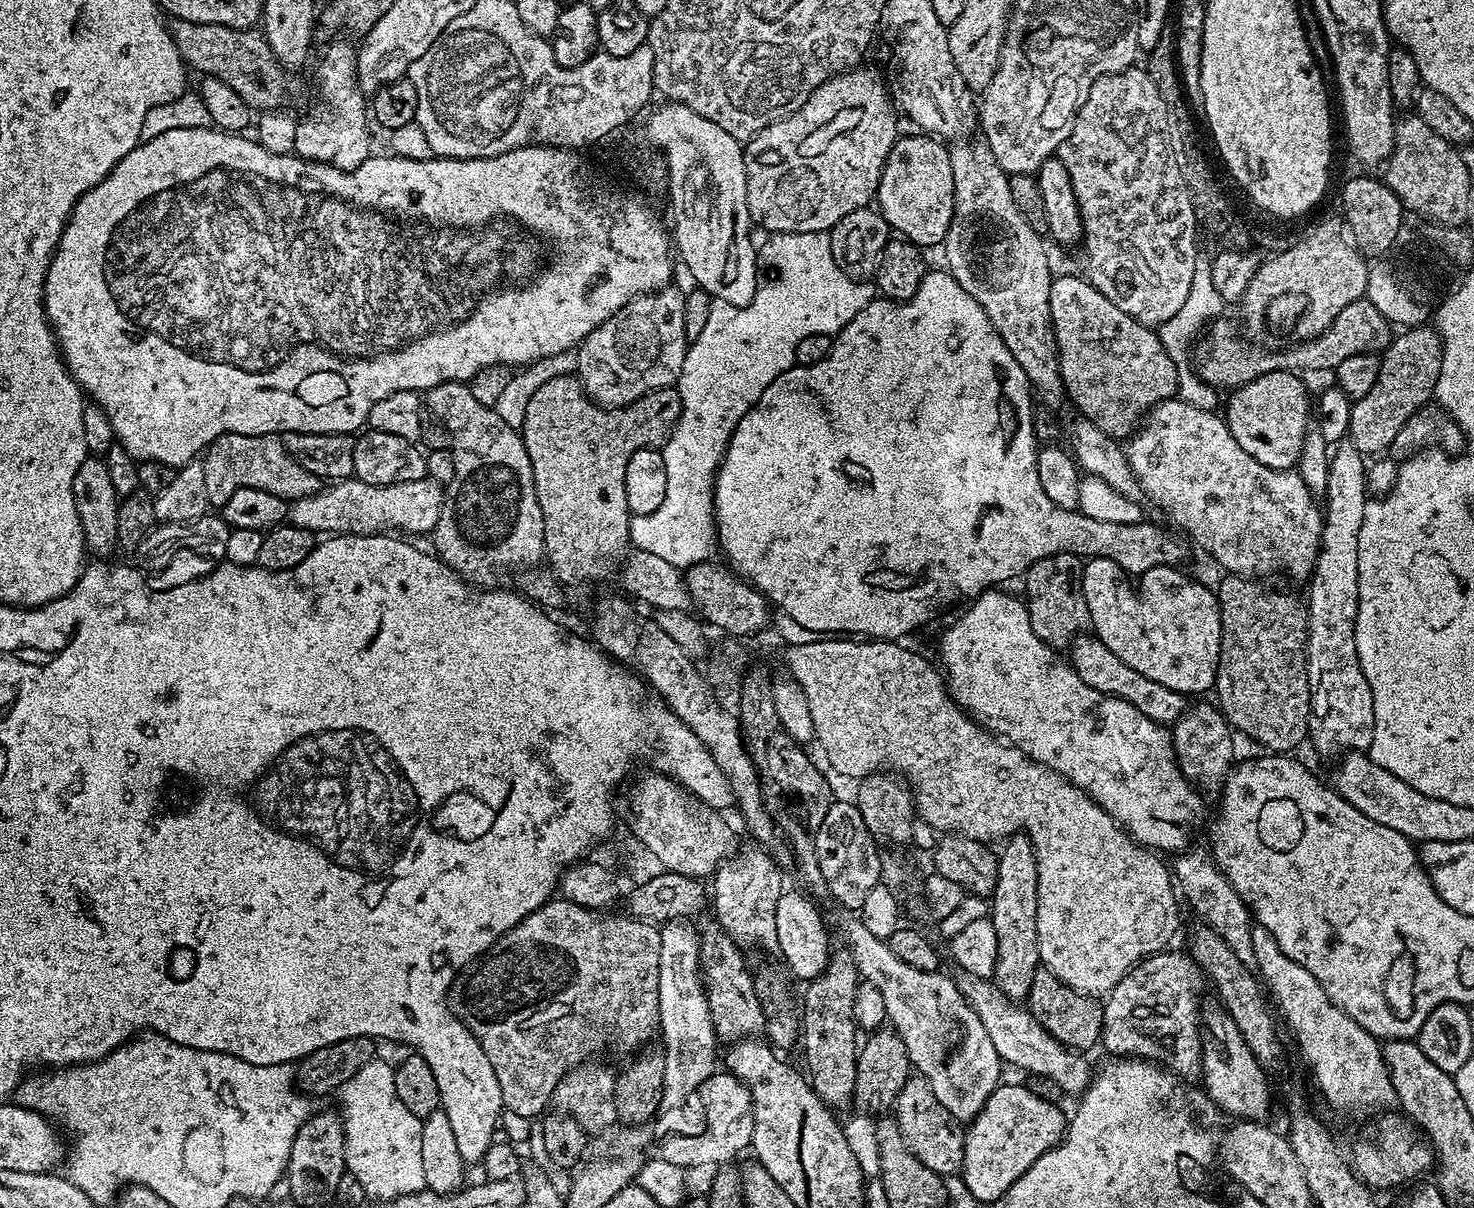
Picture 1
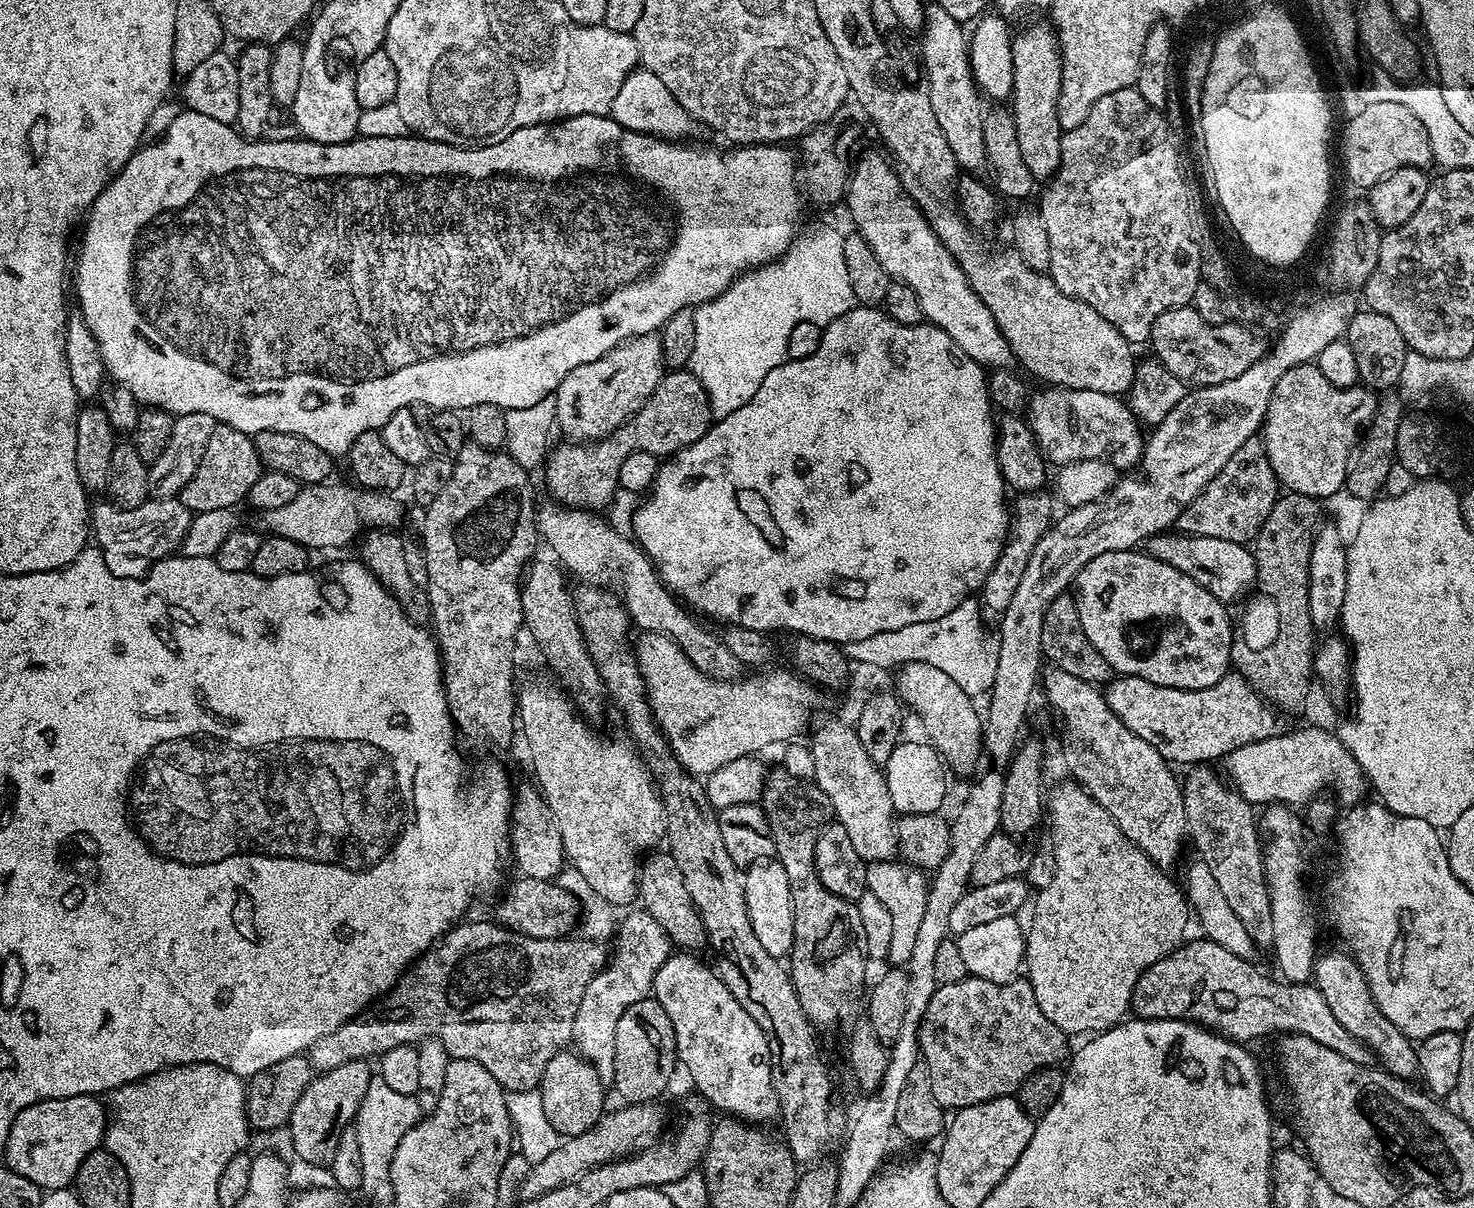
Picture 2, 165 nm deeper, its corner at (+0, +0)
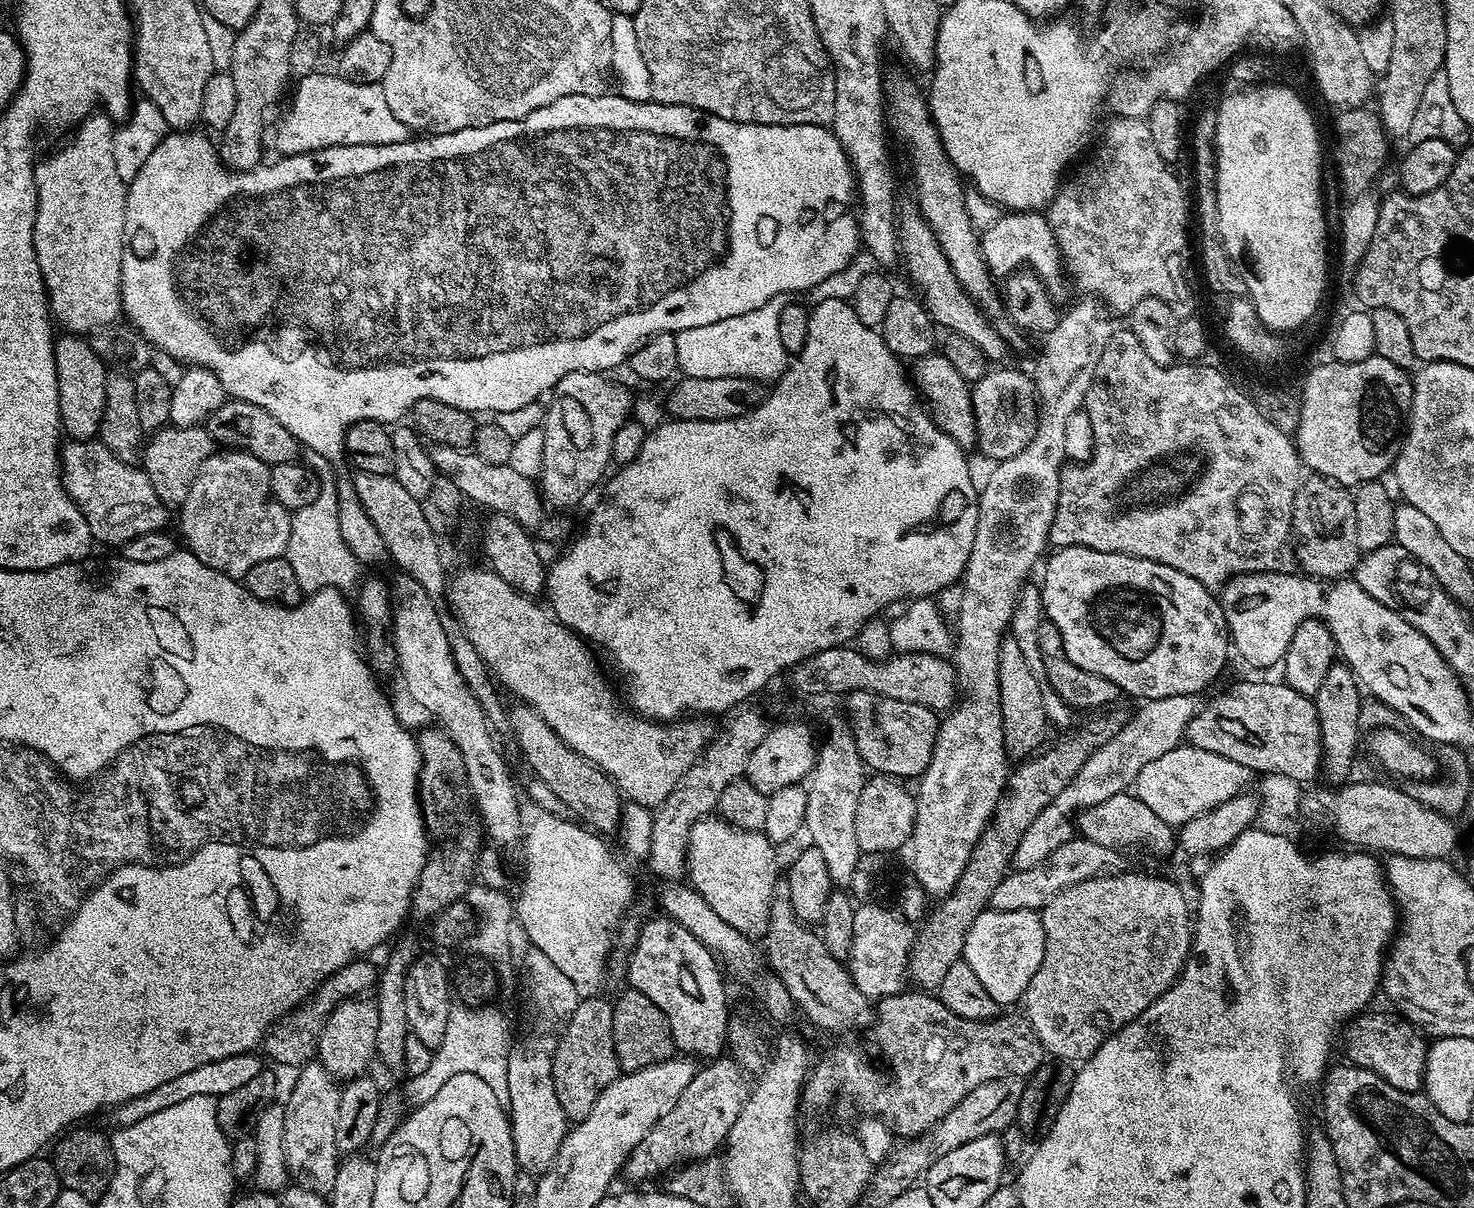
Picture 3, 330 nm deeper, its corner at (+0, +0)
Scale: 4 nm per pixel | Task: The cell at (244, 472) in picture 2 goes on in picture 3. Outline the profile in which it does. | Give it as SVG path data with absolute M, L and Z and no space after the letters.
M165 426L147 437L142 449L142 467L154 486L154 494L166 506L179 506L186 502L190 486L197 472L214 451L214 441L207 427L177 428Z

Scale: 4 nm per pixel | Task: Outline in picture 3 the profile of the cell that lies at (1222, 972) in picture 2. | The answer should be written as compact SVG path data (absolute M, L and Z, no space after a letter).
M1365 1010L1343 1025L1347 1063L1378 1074L1378 1078L1390 1082L1390 1086L1398 1086L1398 1090L1420 1092L1424 1086L1429 1046L1425 1033L1395 1011L1372 1011Z

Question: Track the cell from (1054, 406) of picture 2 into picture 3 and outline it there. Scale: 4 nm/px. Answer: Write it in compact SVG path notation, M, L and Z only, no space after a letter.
M993 367L980 381L973 383L971 389L972 409L978 430L978 452L989 456L992 462L1022 454L1022 450L1030 446L1036 433L1036 421L1040 418L1035 379L1016 368Z

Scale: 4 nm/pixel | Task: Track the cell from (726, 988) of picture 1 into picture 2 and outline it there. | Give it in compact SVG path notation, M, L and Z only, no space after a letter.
M656 850L643 857L638 873L638 900L644 903L641 904L643 911L649 912L658 926L666 930L677 949L700 950L696 948L705 947L704 923L690 898L690 890L686 890L686 878L682 878L682 870L678 870L678 862L674 862L671 852Z

